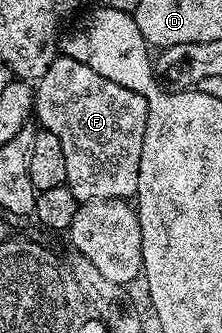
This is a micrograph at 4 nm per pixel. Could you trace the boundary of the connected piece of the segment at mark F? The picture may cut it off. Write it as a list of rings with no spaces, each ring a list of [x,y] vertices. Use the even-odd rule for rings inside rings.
[[[60,54],[57,55],[54,62],[50,62],[50,70],[46,70],[46,74],[35,81],[34,116],[43,131],[55,134],[58,137],[58,142],[62,142],[62,154],[66,158],[67,185],[76,200],[81,202],[90,200],[128,200],[135,197],[138,190],[138,162],[142,162],[142,142],[146,138],[146,126],[148,125],[148,103],[146,98],[142,98],[142,94],[134,94],[134,90],[126,90],[126,86],[118,86],[118,82],[110,82],[110,78],[102,78],[102,74],[90,70],[90,66],[82,66],[82,62]]]

